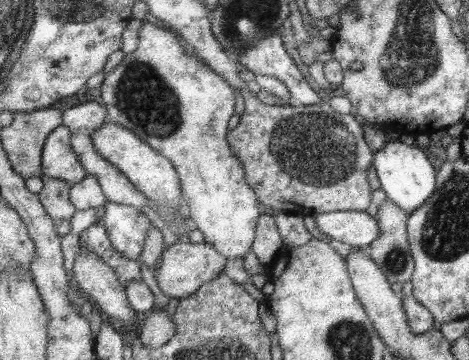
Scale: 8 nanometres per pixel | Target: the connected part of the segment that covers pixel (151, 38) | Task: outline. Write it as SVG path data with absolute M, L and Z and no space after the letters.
M147 19L147 22L140 26L140 30L138 30L137 48L133 52L123 55L122 61L115 67L115 70L106 75L102 80L99 91L102 99L102 107L105 109L104 123L122 125L122 128L132 130L146 145L152 147L158 154L161 154L165 158L169 158L169 161L177 171L178 179L181 179L180 200L182 201L182 207L186 211L191 227L200 231L204 242L207 245L212 245L214 250L225 258L244 257L248 253L250 245L253 245L252 239L254 239L254 233L256 233L257 219L260 216L260 211L258 211L258 203L256 203L256 193L253 192L252 188L245 181L245 167L242 167L241 163L238 162L237 156L234 155L234 151L231 149L229 141L227 141L228 136L226 135L226 131L228 131L228 127L226 127L226 123L228 123L228 119L232 115L235 115L235 113L232 111L232 105L234 105L232 89L224 83L224 79L220 79L220 76L215 74L208 66L197 61L192 56L186 55L178 44L176 36L171 31L164 27L158 29L158 27L154 27L154 22Z

